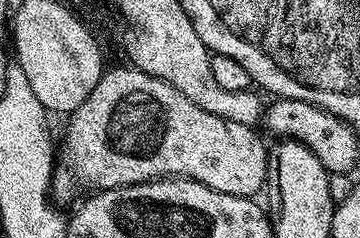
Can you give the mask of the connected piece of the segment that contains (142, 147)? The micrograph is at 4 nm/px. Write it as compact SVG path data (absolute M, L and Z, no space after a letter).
M129 64L121 65L114 66L111 70L109 67L103 72L96 84L96 88L92 88L88 100L84 100L84 104L80 104L80 108L76 108L74 113L69 115L67 122L70 123L66 126L66 139L60 142L60 157L57 159L54 173L50 179L50 193L55 203L70 202L77 194L83 193L82 195L85 195L87 192L111 190L113 186L135 186L141 182L153 182L155 178L191 178L208 188L228 193L229 196L251 199L257 195L258 189L261 191L265 187L270 169L268 146L266 150L261 136L257 134L259 131L255 127L236 124L236 120L224 120L220 116L212 116L212 112L204 112L204 108L196 108L196 104L192 104L192 100L188 100L188 96L184 96L184 92L172 88L172 84L168 84L151 74L146 74L143 70L136 70Z

